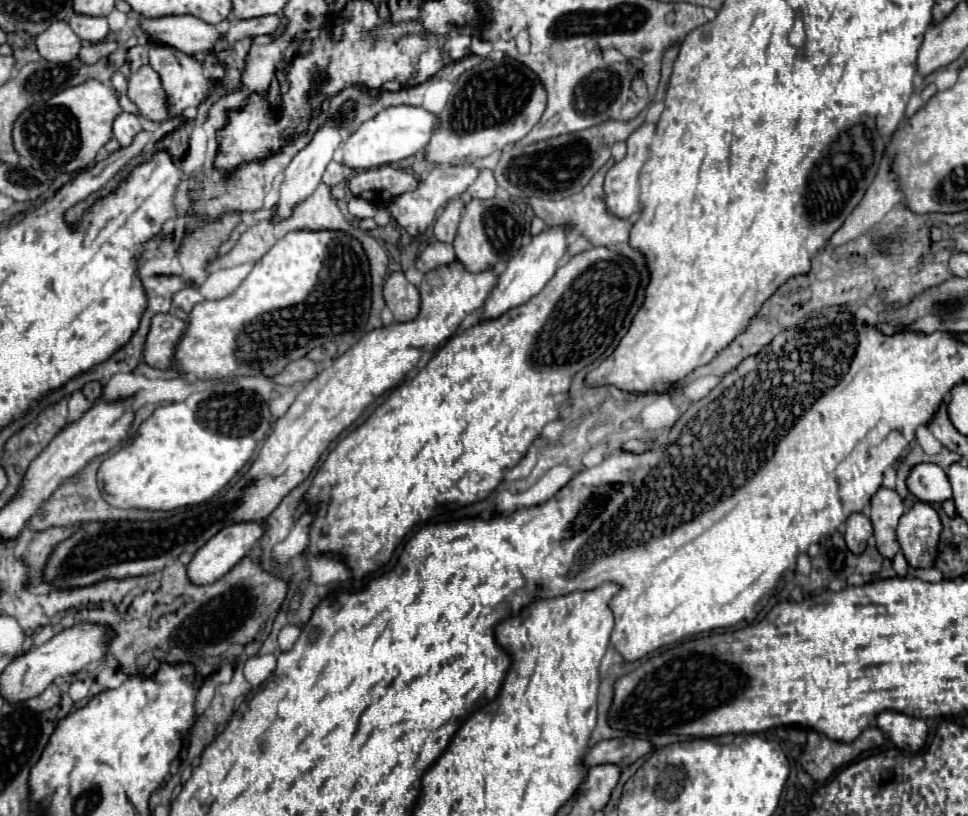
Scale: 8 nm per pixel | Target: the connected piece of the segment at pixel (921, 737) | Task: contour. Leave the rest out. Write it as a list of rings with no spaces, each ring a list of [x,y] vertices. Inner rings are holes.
[[[882,711],[878,715],[878,727],[904,753],[918,753],[928,737],[928,727],[922,719],[908,717],[898,711]]]

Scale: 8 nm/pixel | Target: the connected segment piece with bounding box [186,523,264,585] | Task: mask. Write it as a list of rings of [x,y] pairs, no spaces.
[[[234,523],[234,525],[228,525],[228,527],[220,529],[206,545],[202,545],[202,549],[198,549],[194,553],[192,561],[188,563],[186,573],[190,577],[190,583],[210,585],[214,581],[218,581],[220,577],[224,577],[242,557],[246,557],[256,547],[262,533],[264,533],[262,523]]]

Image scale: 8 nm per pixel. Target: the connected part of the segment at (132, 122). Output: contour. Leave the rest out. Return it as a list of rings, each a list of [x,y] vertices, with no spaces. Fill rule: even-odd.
[[[122,113],[114,121],[114,137],[118,139],[118,143],[122,147],[128,147],[140,131],[142,131],[142,125],[140,125],[140,119],[136,115]]]

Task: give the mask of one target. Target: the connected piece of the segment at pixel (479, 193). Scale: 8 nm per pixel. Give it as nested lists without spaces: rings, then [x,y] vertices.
[[[480,169],[474,185],[470,185],[470,189],[466,189],[466,193],[476,199],[492,199],[496,195],[496,181],[494,181],[492,171]]]

